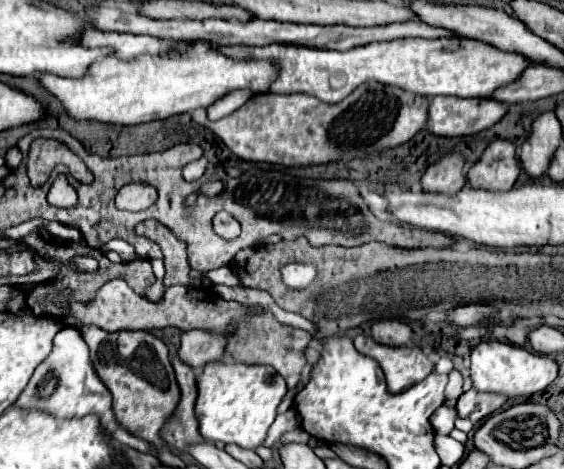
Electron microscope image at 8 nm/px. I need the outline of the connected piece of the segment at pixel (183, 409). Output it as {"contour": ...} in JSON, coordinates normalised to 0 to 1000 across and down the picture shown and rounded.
{"contour":[[[307,774],[314,817],[321,829],[321,851],[300,889],[300,898],[285,915],[289,940],[307,953],[310,962],[324,966],[335,945],[349,945],[360,936],[353,928],[353,902],[346,898],[346,851],[349,851],[349,821],[346,821],[346,795],[328,774]]]}

